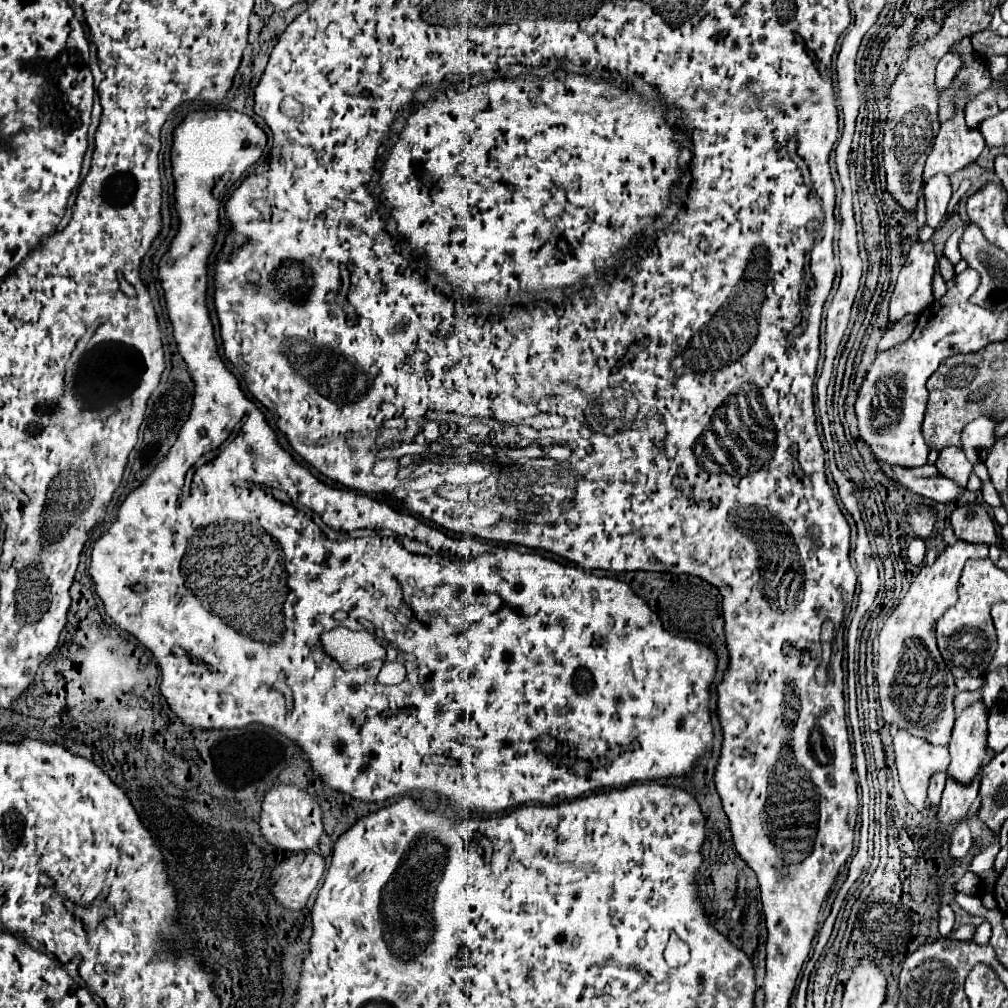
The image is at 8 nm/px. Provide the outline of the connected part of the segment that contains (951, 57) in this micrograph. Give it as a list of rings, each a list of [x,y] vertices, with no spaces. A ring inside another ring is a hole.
[[[945,54],[941,58],[941,62],[937,64],[937,78],[935,78],[935,84],[939,90],[945,90],[953,82],[953,76],[959,70],[959,66],[961,66],[961,60],[957,54]]]

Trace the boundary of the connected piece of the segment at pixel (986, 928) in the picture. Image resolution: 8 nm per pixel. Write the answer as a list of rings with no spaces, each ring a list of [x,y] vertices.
[[[985,921],[980,926],[976,928],[976,932],[971,941],[977,944],[988,944],[991,937],[991,925],[989,922]]]

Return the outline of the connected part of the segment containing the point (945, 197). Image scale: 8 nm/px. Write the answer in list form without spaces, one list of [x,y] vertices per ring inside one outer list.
[[[937,174],[929,178],[929,182],[923,188],[923,196],[927,204],[927,226],[937,228],[951,200],[951,184],[949,184],[947,174]]]

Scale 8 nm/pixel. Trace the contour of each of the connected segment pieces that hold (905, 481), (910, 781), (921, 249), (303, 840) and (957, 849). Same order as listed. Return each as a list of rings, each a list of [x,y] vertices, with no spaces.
[[[925,464],[921,468],[903,468],[893,466],[893,474],[899,480],[901,486],[909,488],[915,494],[921,494],[925,498],[931,498],[935,502],[951,502],[957,500],[961,494],[961,486],[957,486],[953,480],[943,478],[935,466]]]
[[[897,730],[893,736],[893,748],[895,748],[895,764],[899,770],[899,780],[901,780],[901,788],[907,796],[907,800],[917,808],[917,810],[925,810],[925,798],[927,798],[927,784],[929,778],[935,772],[945,772],[949,766],[949,750],[945,746],[933,746],[931,742],[917,738],[905,730]]]
[[[917,242],[911,246],[891,296],[889,322],[895,322],[905,314],[921,314],[921,310],[933,304],[933,276],[937,264],[933,247],[931,242]]]
[[[295,786],[273,788],[263,800],[259,828],[261,828],[261,836],[265,838],[265,842],[279,850],[291,850],[291,852],[309,850],[317,844],[317,838],[323,832],[319,804],[313,802],[313,798],[305,790],[299,790]]]
[[[961,822],[961,826],[957,826],[951,834],[951,842],[949,842],[949,856],[951,860],[961,860],[967,856],[967,852],[971,850],[973,840],[971,840],[971,832],[967,822]]]

